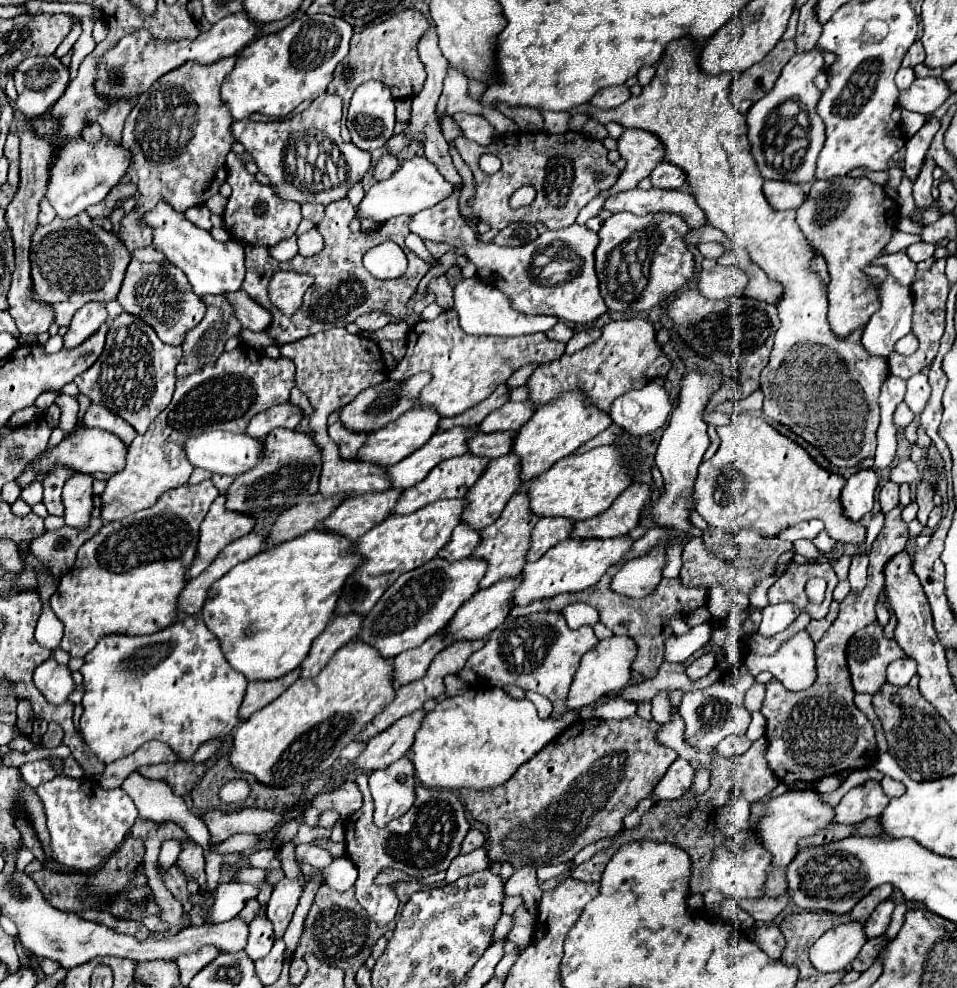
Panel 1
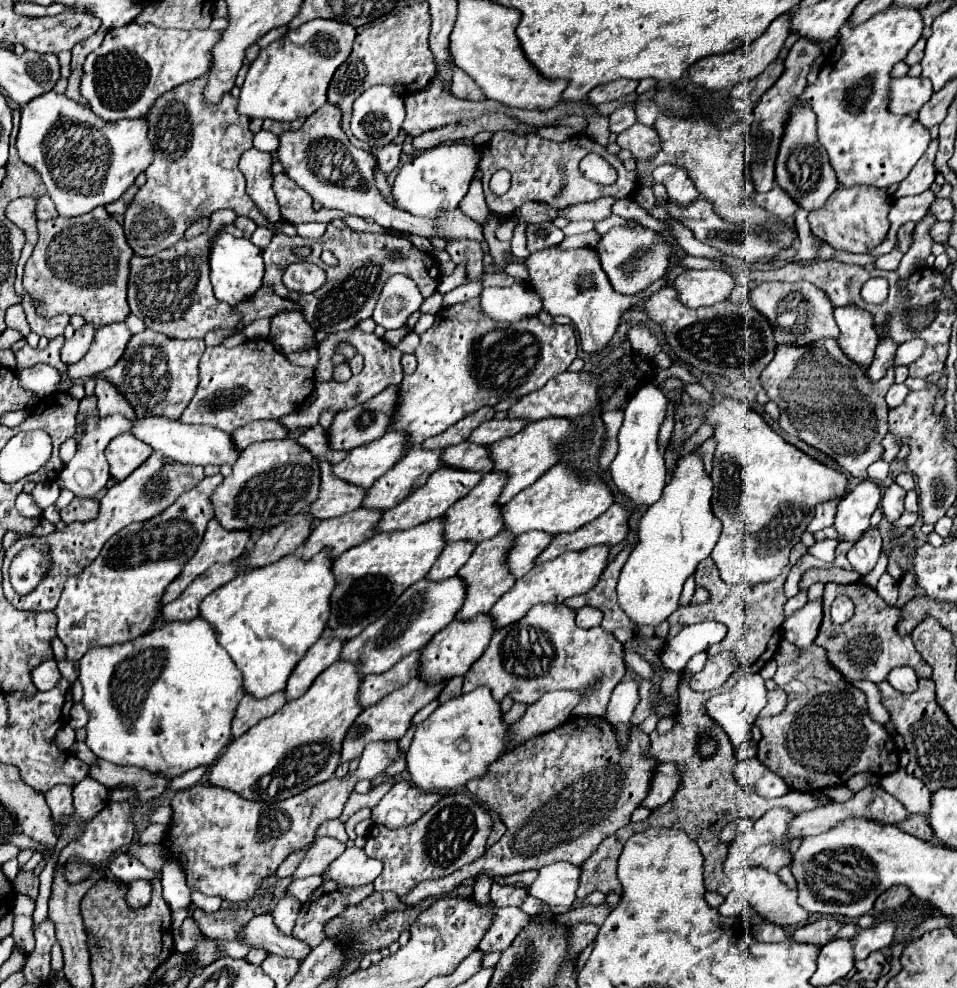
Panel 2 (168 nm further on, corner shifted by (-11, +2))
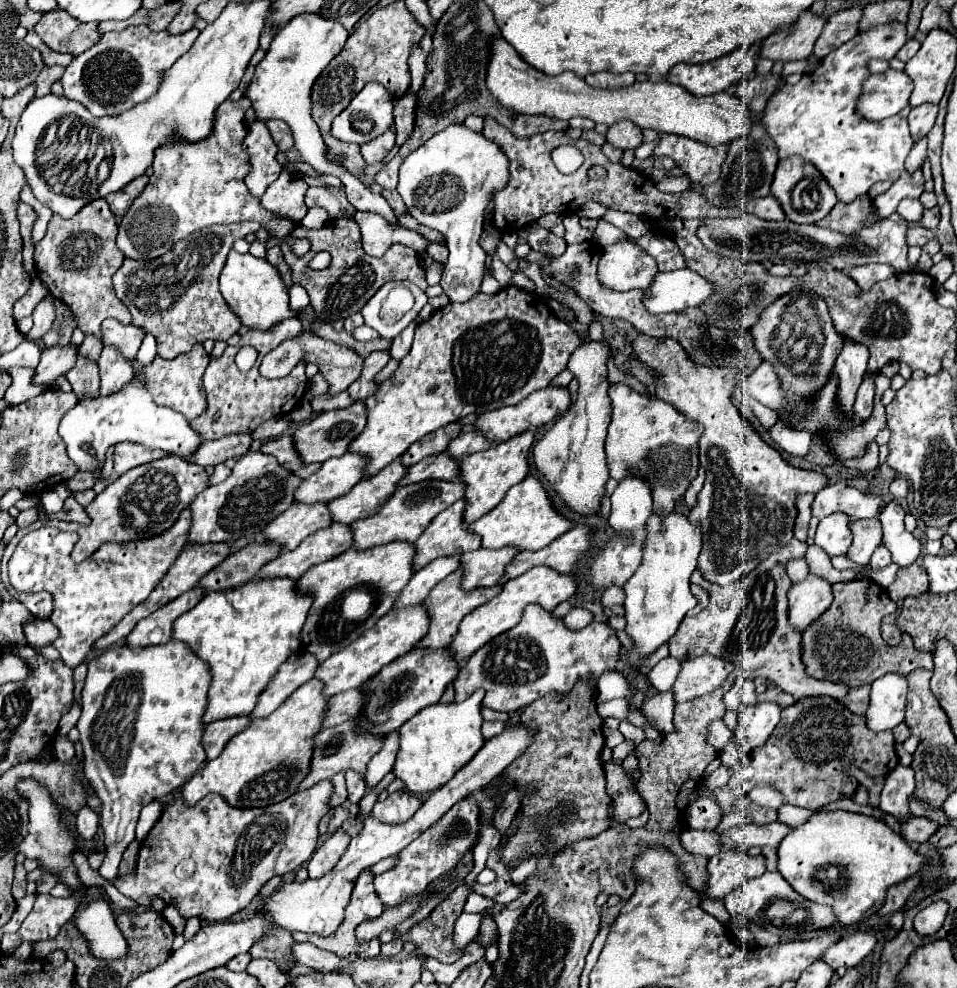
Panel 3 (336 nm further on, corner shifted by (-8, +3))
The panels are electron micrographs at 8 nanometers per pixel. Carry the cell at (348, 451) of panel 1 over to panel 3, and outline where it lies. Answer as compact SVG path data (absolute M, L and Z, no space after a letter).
M283 435L283 437L277 437L277 439L271 439L267 441L265 445L261 445L259 449L261 453L265 455L273 455L281 467L285 467L287 471L295 473L297 477L301 479L307 479L313 471L317 471L319 463L313 463L313 465L303 465L301 459L297 457L297 451L293 447L293 441L291 441L291 435Z

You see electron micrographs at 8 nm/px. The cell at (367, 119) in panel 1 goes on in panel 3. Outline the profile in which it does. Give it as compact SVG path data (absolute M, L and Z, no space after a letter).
M367 83L361 93L357 97L353 97L353 101L349 103L347 109L343 109L331 127L331 135L341 139L341 141L349 141L349 143L367 143L371 139L375 139L377 135L381 135L381 131L387 131L393 125L393 97L385 91L385 87L381 83Z

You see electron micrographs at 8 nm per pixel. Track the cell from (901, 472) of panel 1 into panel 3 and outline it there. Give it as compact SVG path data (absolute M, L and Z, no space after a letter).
M897 477L897 479L893 479L893 483L891 483L889 489L891 489L891 495L895 499L903 499L907 495L907 491L909 491L909 483L903 477Z

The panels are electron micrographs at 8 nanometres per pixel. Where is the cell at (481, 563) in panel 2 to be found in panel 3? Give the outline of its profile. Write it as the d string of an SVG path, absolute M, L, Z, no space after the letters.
M453 571L447 579L443 579L441 583L437 583L431 593L423 599L423 607L427 609L427 615L429 615L429 631L427 635L415 645L415 649L425 649L425 647L431 647L431 649L441 649L441 647L447 647L455 633L457 633L457 627L461 623L461 619L471 613L475 607L487 603L489 599L493 599L501 587L487 587L487 589L477 589L477 591L469 591L469 593L463 593L457 579L461 579L461 575L457 575L457 571Z

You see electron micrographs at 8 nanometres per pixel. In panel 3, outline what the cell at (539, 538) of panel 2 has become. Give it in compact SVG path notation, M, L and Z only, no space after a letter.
M477 549L461 555L459 569L463 573L461 589L471 591L477 587L493 587L503 575L505 563L513 559L515 551L485 551Z

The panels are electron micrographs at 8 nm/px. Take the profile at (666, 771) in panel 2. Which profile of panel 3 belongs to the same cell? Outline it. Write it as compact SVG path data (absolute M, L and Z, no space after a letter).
M609 761L605 765L605 775L607 775L607 795L611 797L613 807L613 821L625 823L629 817L641 815L641 811L645 809L645 801L639 793L631 791L633 779L625 773L625 769Z

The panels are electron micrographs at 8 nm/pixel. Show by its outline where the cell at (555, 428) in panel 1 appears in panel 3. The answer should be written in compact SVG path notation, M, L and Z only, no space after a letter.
M527 431L521 433L505 443L499 445L491 445L487 451L479 451L473 453L469 457L465 457L459 467L461 467L461 483L465 483L465 511L463 511L463 521L469 525L473 523L477 517L489 513L493 507L497 507L497 503L501 503L501 499L505 497L505 493L521 479L527 477L529 473L529 449L535 441L535 433Z

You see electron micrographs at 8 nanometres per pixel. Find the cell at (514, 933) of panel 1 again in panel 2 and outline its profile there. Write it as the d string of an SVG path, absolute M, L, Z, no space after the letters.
M498 908L498 916L492 928L486 932L484 940L480 942L480 950L484 952L502 952L506 950L512 940L530 924L530 916L520 908Z

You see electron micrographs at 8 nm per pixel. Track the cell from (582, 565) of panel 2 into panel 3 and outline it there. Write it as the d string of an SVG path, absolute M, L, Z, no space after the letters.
M533 567L531 571L523 573L521 577L505 583L501 593L497 597L493 597L489 603L485 603L485 605L477 607L475 611L471 611L459 623L459 631L457 631L455 639L451 641L451 645L447 647L447 651L451 653L451 657L457 663L463 663L477 649L481 649L487 641L491 641L493 637L501 635L503 631L509 631L511 627L515 627L519 623L521 615L523 615L523 609L529 603L535 603L535 605L543 607L545 611L553 611L559 603L567 601L573 593L575 593L575 579L571 575L557 575L555 571L549 571L549 567Z

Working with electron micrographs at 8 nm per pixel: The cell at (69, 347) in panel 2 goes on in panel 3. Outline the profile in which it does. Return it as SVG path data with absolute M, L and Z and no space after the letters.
M65 345L65 347L51 347L47 351L43 351L41 355L41 363L35 369L33 375L33 383L35 385L53 385L57 377L65 375L73 365L75 365L75 347L73 345Z

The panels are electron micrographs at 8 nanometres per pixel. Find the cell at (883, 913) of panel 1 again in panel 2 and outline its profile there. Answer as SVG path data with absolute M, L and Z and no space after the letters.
M892 920L874 924L872 928L866 928L866 930L860 930L854 936L854 956L856 956L856 960L866 958L874 950L882 950L882 948L890 946L892 940L894 940L894 932L896 932L896 922L892 922Z

